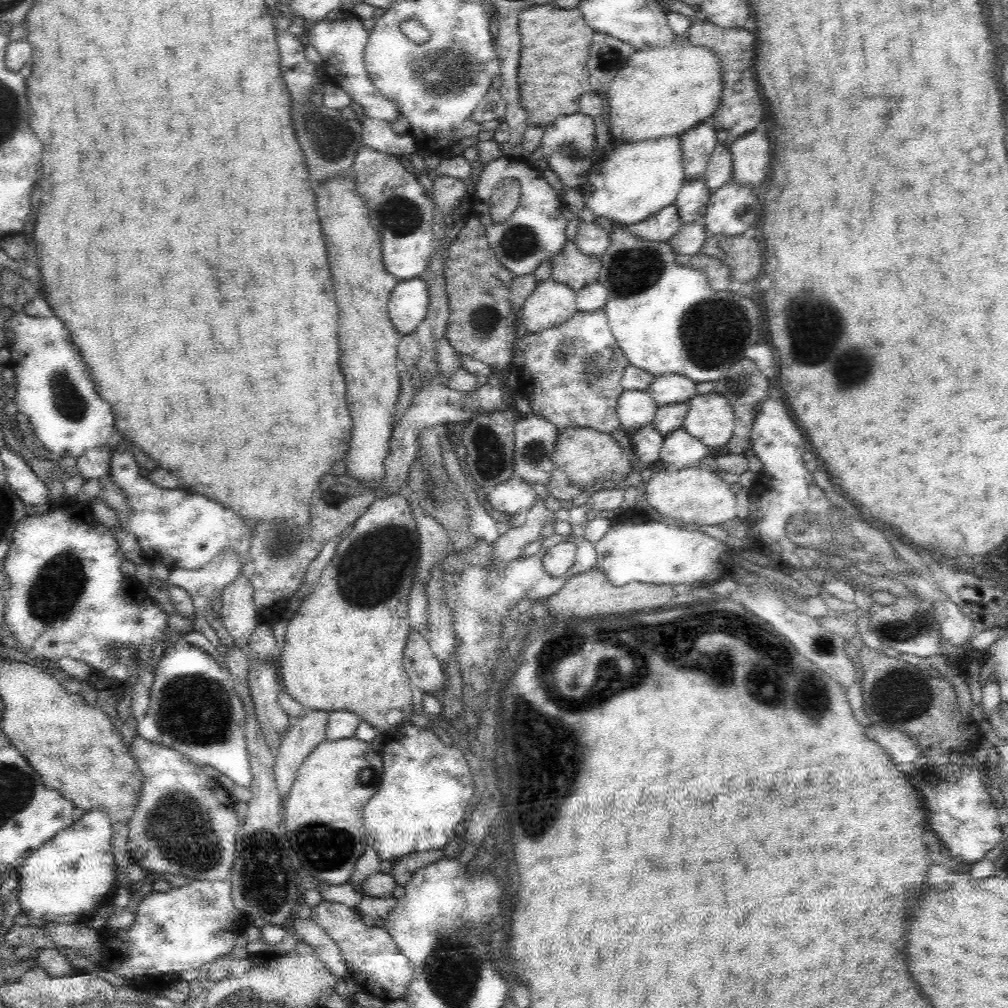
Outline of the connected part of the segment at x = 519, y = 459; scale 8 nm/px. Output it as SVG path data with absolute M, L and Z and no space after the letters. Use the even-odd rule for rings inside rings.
M533 412L517 420L515 424L514 474L526 482L536 482L547 486L552 471L557 467L552 463L553 450L560 429L549 420L536 416Z

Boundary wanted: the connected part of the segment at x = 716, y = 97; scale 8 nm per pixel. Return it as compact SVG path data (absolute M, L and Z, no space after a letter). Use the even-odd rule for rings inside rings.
M688 40L666 46L651 46L636 51L620 68L607 88L607 104L610 106L608 126L613 138L626 142L679 136L695 128L712 116L722 100L722 67L718 55L709 48L692 44Z

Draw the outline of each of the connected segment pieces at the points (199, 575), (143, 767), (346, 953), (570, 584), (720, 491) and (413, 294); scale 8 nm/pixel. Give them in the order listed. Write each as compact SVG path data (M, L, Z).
M228 547L202 568L171 569L167 585L183 588L193 601L195 614L205 616L206 611L212 609L213 599L240 575L242 565L238 553L232 547Z
M137 734L129 751L136 759L143 776L136 809L127 821L130 829L128 847L132 862L142 867L145 874L194 876L192 880L230 878L236 858L236 834L241 825L229 790L224 789L218 779L206 774L201 766L188 762L185 755L174 748L148 741Z
M324 900L312 907L310 917L338 944L351 976L365 991L368 986L372 986L376 982L376 984L380 984L385 1000L405 996L408 986L412 982L414 969L408 957L400 953L392 936L384 927L375 925L368 927L362 921L362 915L356 910L356 907L348 908L338 902Z
M600 568L590 569L586 572L571 576L556 594L553 594L546 602L546 609L551 614L551 619L562 618L590 618L590 616L618 615L622 612L652 612L664 604L668 604L676 594L675 586L656 586L648 583L626 583L616 586L608 580L605 572Z
M666 468L654 473L644 482L645 497L650 506L660 514L684 520L688 524L704 524L704 526L730 526L737 516L736 495L730 483L721 475L704 468Z
M420 277L399 281L387 302L392 325L399 335L416 331L428 312L428 287Z

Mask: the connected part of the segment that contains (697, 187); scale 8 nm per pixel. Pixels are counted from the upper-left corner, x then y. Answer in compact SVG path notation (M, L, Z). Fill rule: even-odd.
M703 178L685 180L673 204L680 213L681 221L704 224L710 193Z

